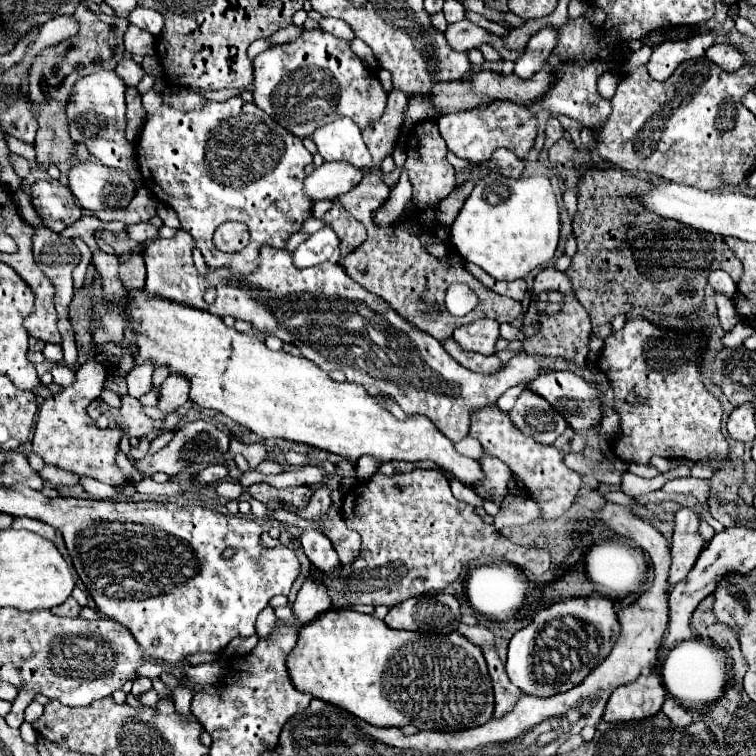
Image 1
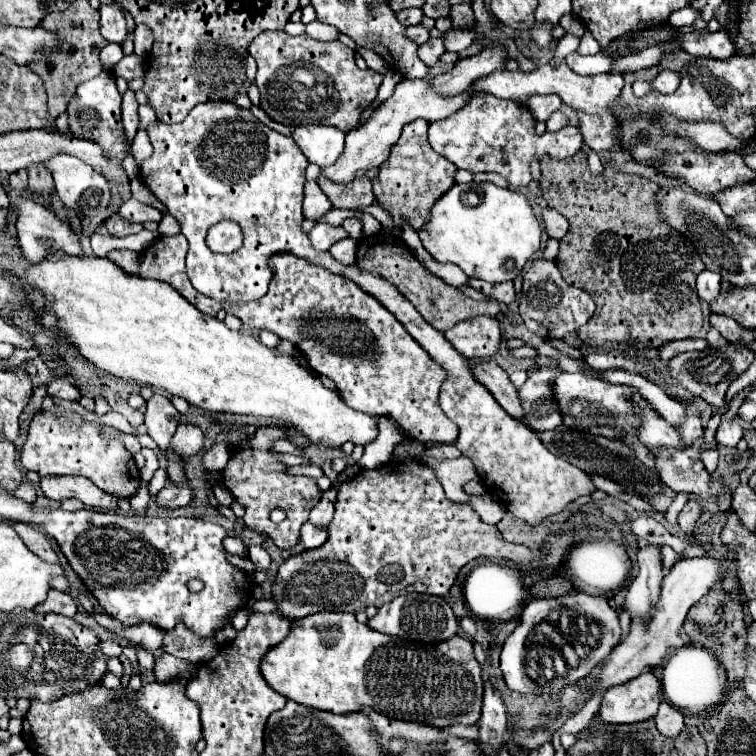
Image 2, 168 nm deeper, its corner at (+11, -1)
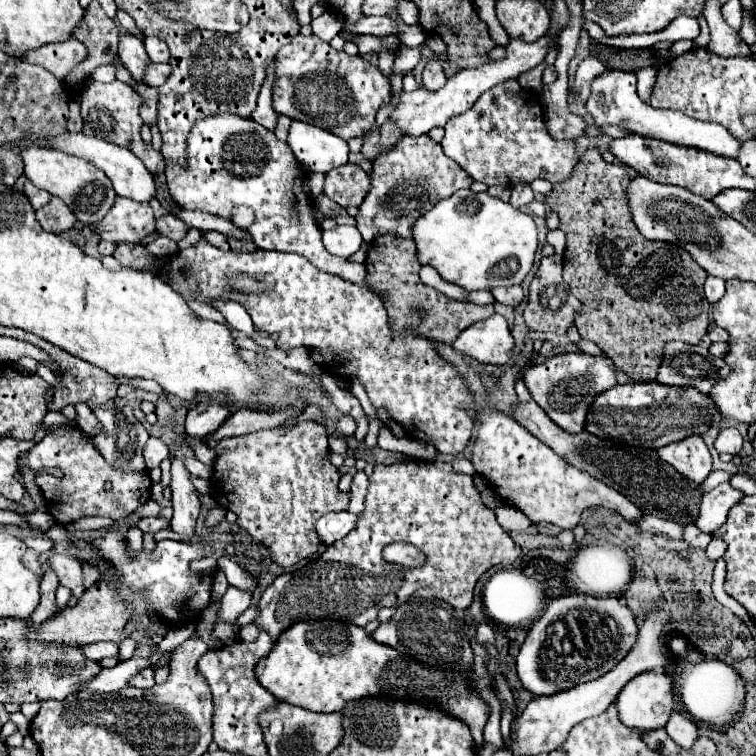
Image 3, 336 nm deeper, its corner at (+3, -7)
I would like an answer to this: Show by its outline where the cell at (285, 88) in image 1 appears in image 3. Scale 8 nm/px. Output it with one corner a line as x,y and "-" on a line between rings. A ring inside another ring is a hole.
294,36
288,46
282,46
276,54
276,80
274,80
274,110
292,120
312,122
344,140
364,136
376,120
380,108
390,104
388,78
378,70
378,66
366,62
362,56
348,56
344,50
334,50
328,42
318,36

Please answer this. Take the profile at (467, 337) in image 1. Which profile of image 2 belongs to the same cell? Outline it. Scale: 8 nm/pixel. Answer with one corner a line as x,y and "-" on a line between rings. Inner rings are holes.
476,316
444,332
446,340
466,358
488,358
500,348
500,324
490,316

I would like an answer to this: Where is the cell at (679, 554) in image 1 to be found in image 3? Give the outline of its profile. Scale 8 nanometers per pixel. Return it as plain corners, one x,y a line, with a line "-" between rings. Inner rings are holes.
724,482
724,484
716,486
714,490
706,492
702,498
700,516
696,520
696,526
702,532
712,534
716,528
720,528
726,522
730,508
734,504
738,504
742,498
744,498
744,494
736,488
732,488
730,482

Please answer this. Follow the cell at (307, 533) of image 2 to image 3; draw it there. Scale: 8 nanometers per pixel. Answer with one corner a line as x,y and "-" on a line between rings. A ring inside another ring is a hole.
334,512
334,514
326,514
316,522
316,530
320,532
320,538
326,546
334,544
336,540
342,540
352,528
356,528
358,522
358,514
352,512

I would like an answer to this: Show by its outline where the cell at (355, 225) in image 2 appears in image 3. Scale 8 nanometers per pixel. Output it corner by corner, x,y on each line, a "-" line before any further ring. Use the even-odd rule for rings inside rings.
428,134
424,136
404,136
400,140
400,144
396,144
392,150
378,154
378,158
374,160
372,172
370,172
370,190
368,196
362,200
360,208
358,208
358,230
364,238
364,242
372,242
372,238
380,236
380,234
396,234
400,238
412,238
412,226
414,222
428,212
438,200
452,196
454,192
458,192
460,188
470,188
474,180
460,170
460,166
456,162
452,162
444,152
442,146
436,144

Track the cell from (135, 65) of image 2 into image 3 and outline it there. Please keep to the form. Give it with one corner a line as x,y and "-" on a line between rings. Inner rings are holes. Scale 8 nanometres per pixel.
150,62
148,64
148,74
144,74
144,84
148,84
148,86
162,86
168,80
170,72
172,70
170,70
168,64
154,64
154,62

